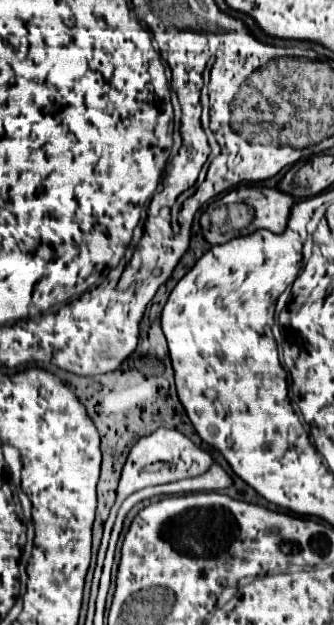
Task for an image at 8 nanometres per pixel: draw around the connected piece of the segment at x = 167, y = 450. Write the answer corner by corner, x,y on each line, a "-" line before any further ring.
157,428
153,434
147,434
143,438
139,438
139,442
135,442
135,446
129,450
127,454
127,462
123,466
123,472
121,472
121,480
119,480
119,486
117,486
117,498
115,498
115,504
109,512
109,518
105,522
105,532
103,532
103,540
101,540
101,546
99,546
99,554
97,554
97,566
95,566
95,574
93,574
93,586
91,586
91,594
95,594
95,584
99,582
99,576
101,576
101,566
103,566
103,558
105,558
105,550
107,550
107,540
109,540
109,534
111,534
111,526
115,522
115,516
117,516
117,510
121,506
121,502
141,490
141,488
147,488
147,486
157,486
157,484
169,484
169,482
177,482
177,480
183,480
183,478
191,478
191,476
199,476
207,470
207,466
211,466
213,460
211,456
201,450
199,446
195,446
185,434
177,432
177,430
169,430
169,428

